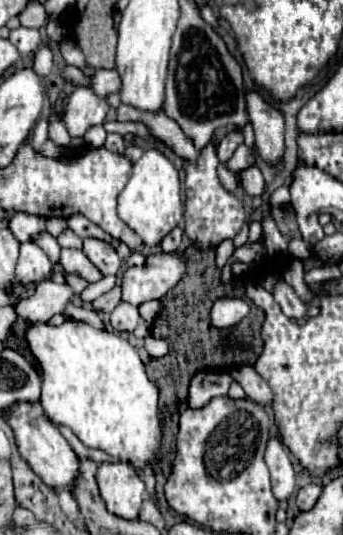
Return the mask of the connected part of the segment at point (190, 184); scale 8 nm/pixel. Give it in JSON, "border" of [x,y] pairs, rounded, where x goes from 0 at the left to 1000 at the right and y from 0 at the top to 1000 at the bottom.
{"border":[[[612,262],[577,288],[566,303],[536,299],[536,321],[542,321],[542,389],[536,389],[536,434],[548,437],[554,452],[577,467],[612,467],[630,464],[641,452],[682,445],[706,422],[717,419],[717,393],[711,381],[671,359],[647,351],[630,329],[630,310],[641,307],[630,292],[630,269]]]}

